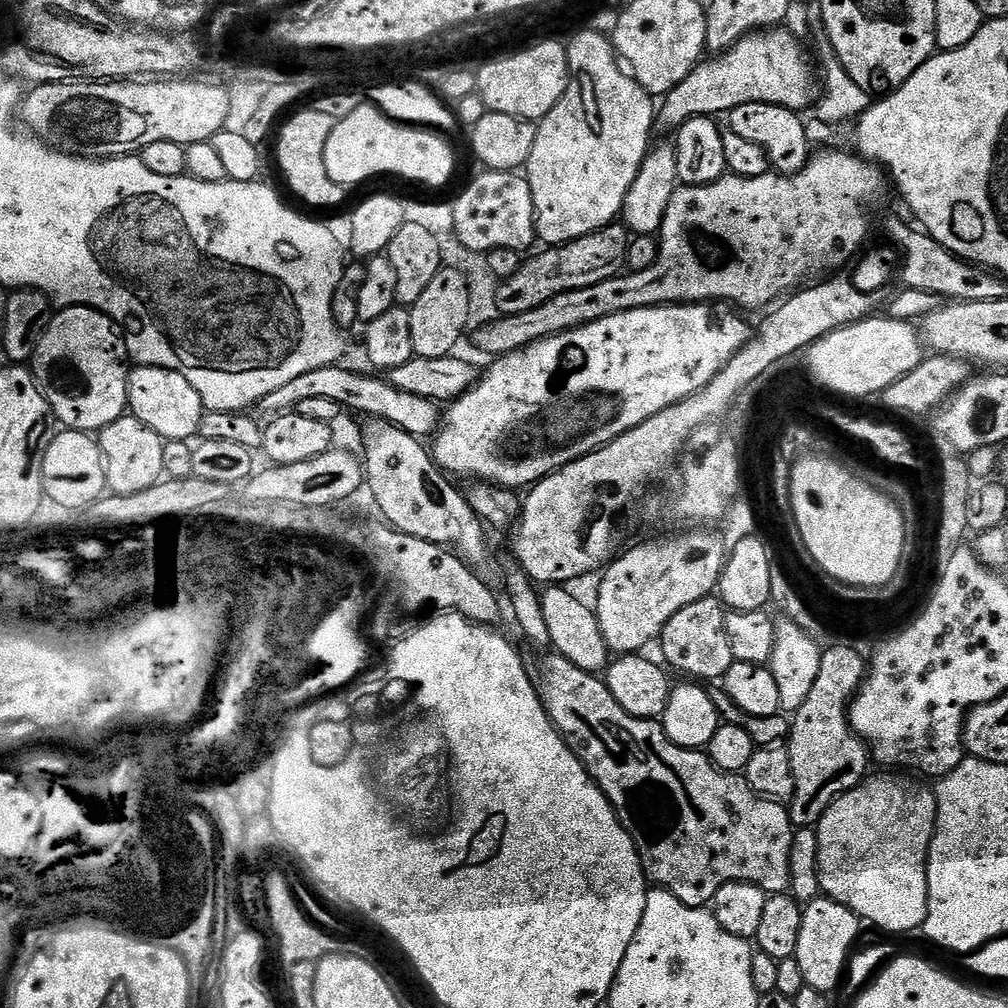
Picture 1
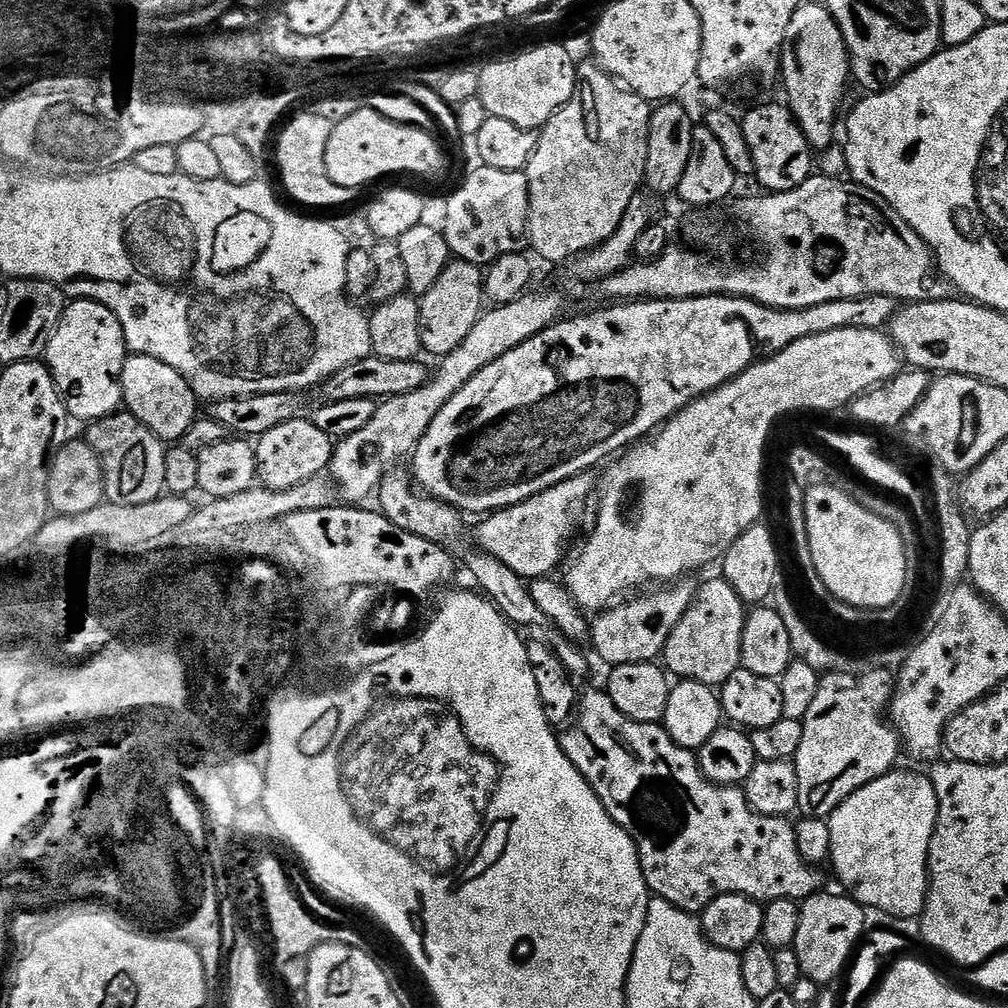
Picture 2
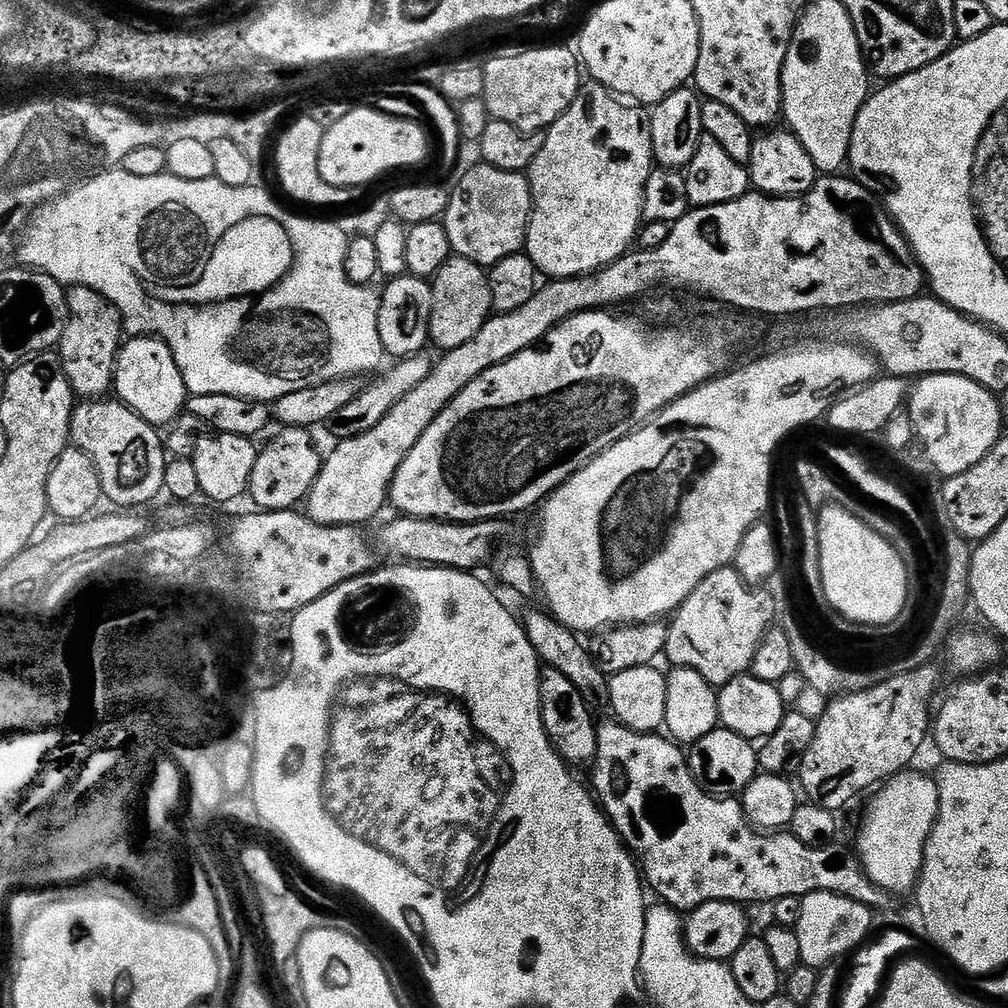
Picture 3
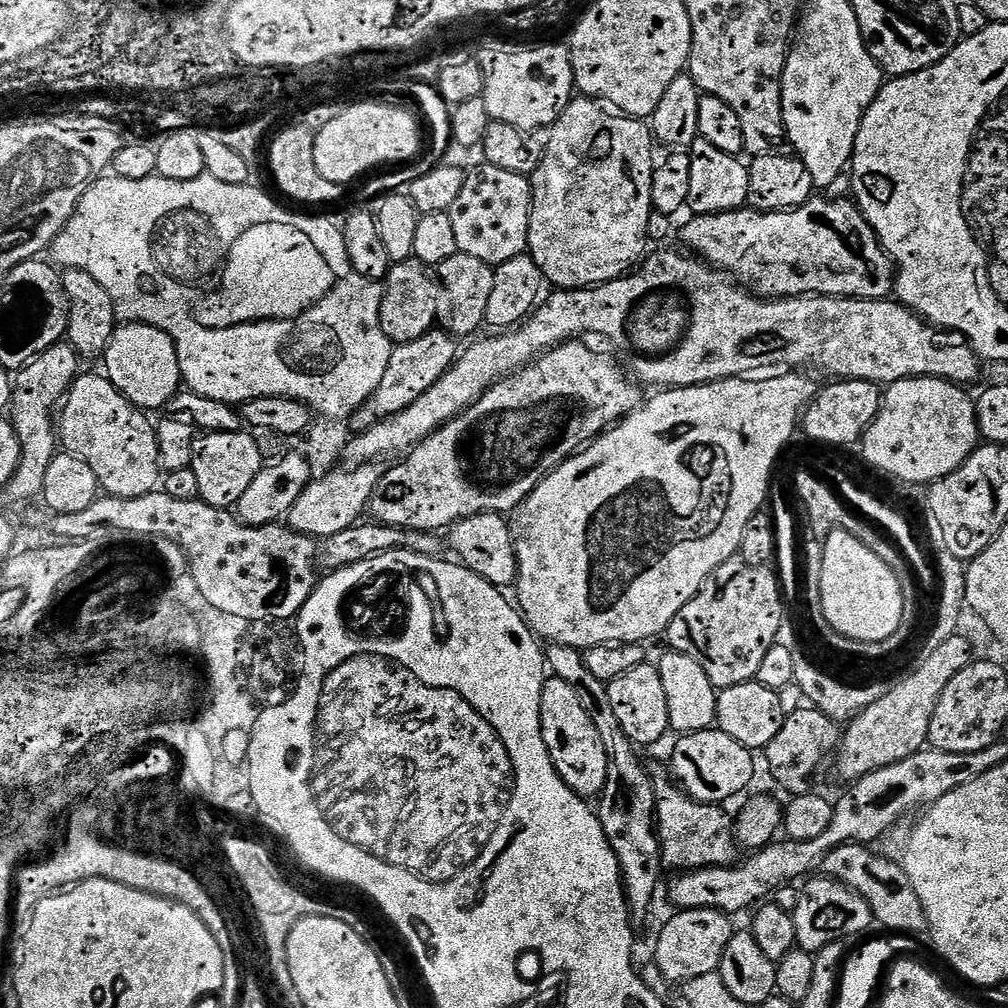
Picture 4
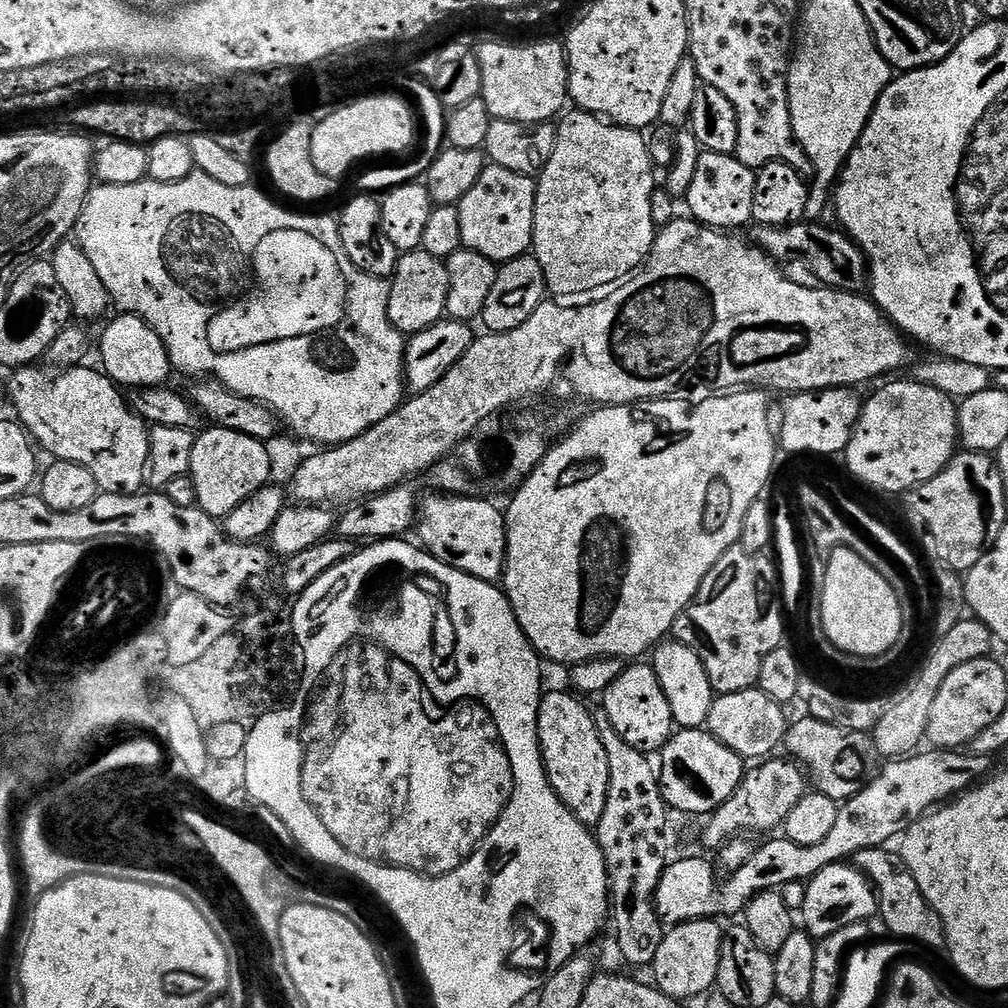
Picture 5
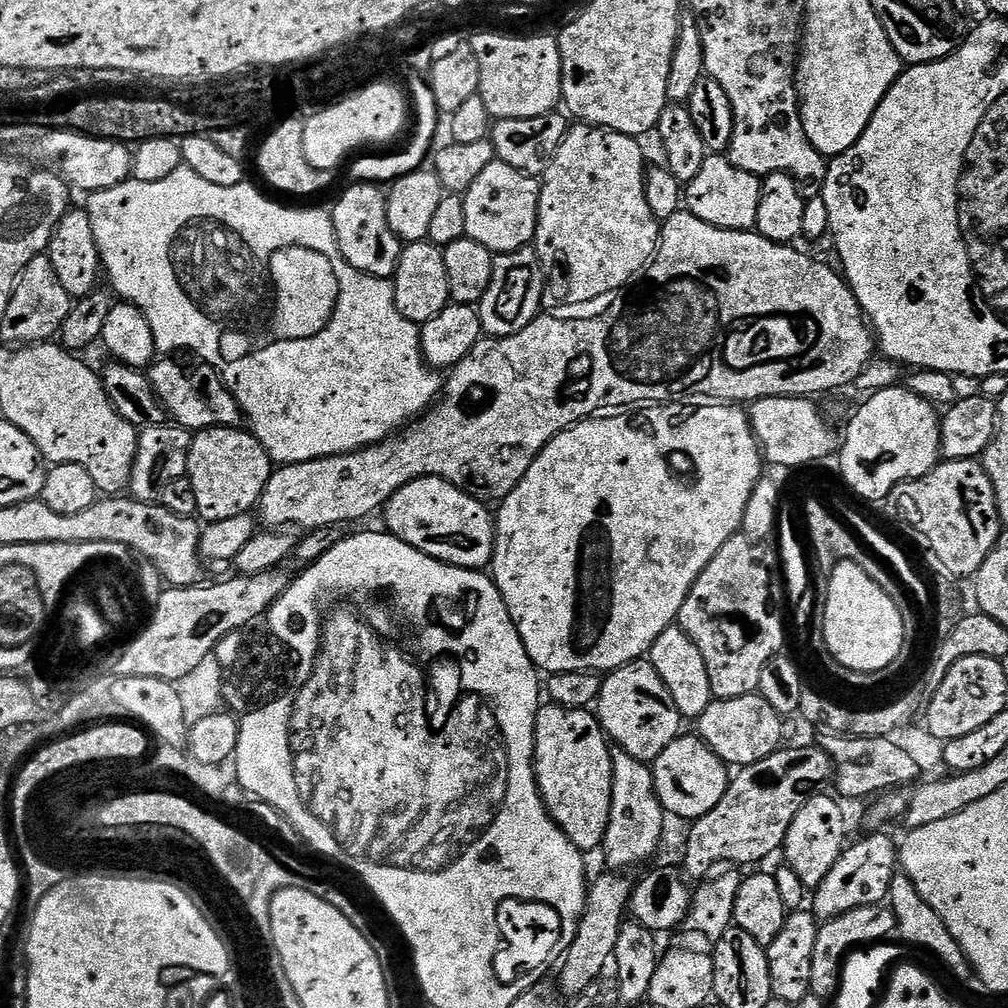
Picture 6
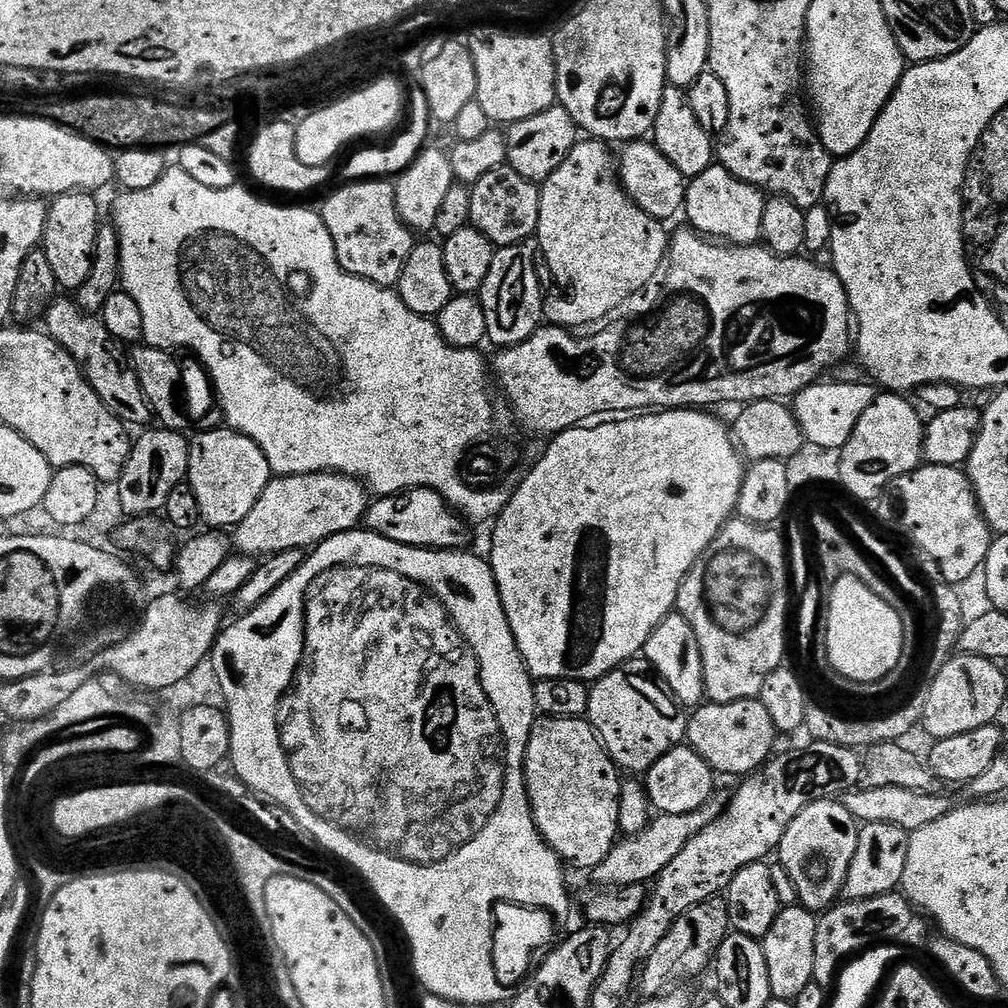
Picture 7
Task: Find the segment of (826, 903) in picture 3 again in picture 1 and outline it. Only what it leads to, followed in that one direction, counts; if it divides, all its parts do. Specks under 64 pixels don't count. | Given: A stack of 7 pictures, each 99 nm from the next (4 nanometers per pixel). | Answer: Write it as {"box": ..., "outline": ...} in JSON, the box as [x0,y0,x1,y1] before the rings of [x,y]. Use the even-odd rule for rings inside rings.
{"box":[794,898,862,994],"outline":[[[827,898],[811,900],[810,903],[803,905],[803,909],[802,931],[798,933],[798,950],[794,959],[802,969],[802,978],[807,987],[832,994],[845,979],[846,969],[850,964],[848,955],[860,936],[862,921],[846,906]]]}

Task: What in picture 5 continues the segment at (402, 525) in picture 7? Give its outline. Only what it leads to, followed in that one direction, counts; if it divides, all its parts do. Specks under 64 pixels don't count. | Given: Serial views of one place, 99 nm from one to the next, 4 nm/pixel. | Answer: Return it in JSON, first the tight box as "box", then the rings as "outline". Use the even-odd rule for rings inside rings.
{"box":[414,494,508,582],"outline":[[[432,494],[419,501],[418,519],[414,532],[420,535],[419,543],[434,558],[446,562],[451,568],[462,570],[479,580],[496,582],[504,575],[504,560],[508,557],[508,531],[504,529],[505,513],[500,512],[488,500],[475,500],[472,494]]]}

